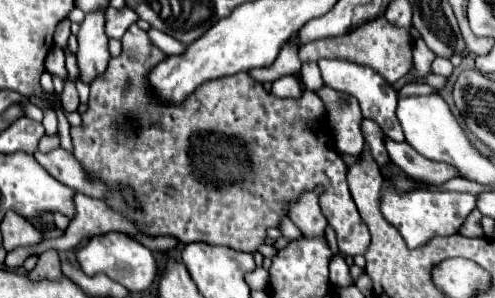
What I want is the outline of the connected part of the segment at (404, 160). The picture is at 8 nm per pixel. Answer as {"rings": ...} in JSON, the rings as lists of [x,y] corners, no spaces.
{"rings":[[[385,136],[385,148],[389,152],[391,162],[395,162],[403,172],[407,172],[411,178],[427,182],[431,186],[441,186],[443,182],[459,176],[455,168],[443,162],[433,162],[427,160],[425,156],[419,156],[407,142],[395,142],[389,136]]]}

